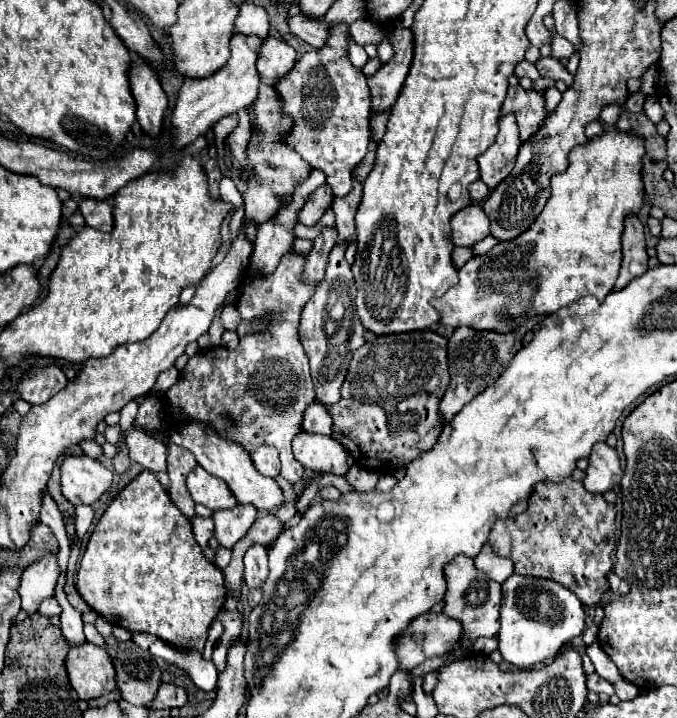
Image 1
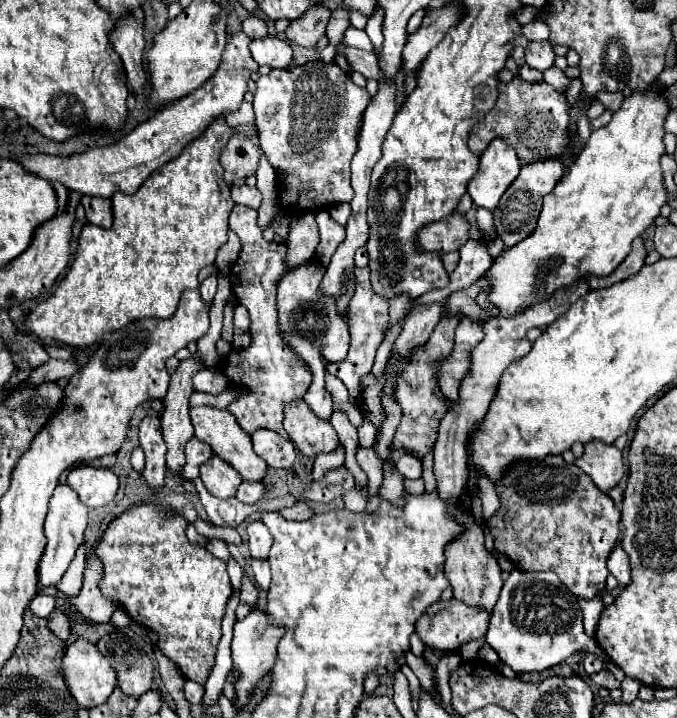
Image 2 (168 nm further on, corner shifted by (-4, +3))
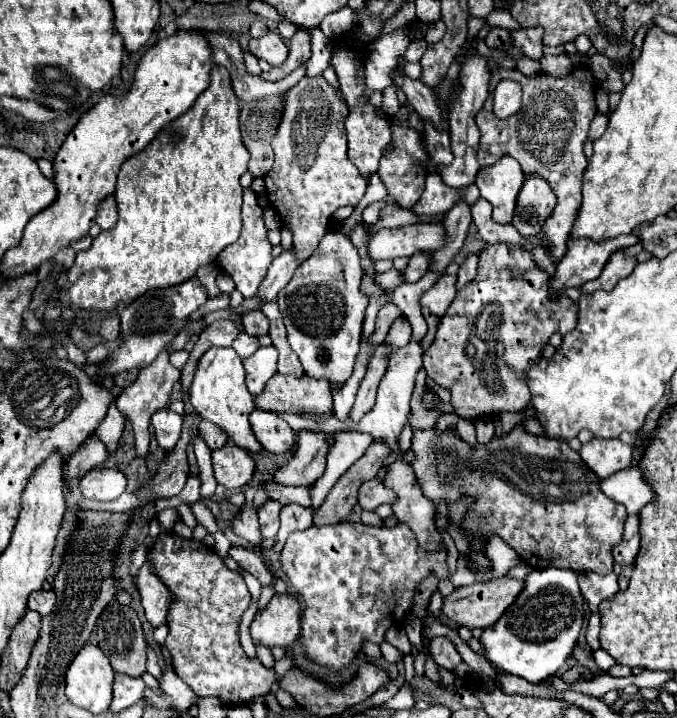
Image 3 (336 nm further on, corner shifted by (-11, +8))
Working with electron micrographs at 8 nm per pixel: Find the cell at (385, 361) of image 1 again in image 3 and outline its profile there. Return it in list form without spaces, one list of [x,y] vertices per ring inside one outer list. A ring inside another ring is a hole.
[[[471,254],[471,256],[467,256],[467,260],[461,264],[459,274],[457,274],[457,288],[467,286],[467,282],[471,282],[471,280],[475,278],[477,262],[479,262],[479,254]]]

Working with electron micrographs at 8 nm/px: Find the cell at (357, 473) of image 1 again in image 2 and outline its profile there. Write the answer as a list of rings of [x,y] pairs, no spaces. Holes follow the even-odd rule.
[[[354,485],[350,491],[344,493],[342,499],[344,499],[346,509],[360,513],[360,511],[366,509],[366,503],[368,503],[368,487],[360,489],[360,485]]]

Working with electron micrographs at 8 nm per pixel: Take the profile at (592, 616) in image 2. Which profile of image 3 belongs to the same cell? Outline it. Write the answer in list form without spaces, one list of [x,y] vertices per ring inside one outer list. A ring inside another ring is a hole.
[[[587,572],[587,574],[579,574],[579,586],[581,586],[581,594],[587,598],[591,612],[597,612],[599,602],[605,598],[611,598],[619,586],[617,586],[617,574],[605,574],[599,576],[595,572]]]

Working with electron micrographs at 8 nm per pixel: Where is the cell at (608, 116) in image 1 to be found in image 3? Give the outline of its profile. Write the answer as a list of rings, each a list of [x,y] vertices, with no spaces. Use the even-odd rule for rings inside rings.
[[[597,114],[597,116],[593,118],[593,122],[591,122],[591,128],[589,128],[587,138],[589,138],[589,140],[601,138],[601,134],[605,132],[605,128],[607,128],[607,118],[605,118],[605,114]]]

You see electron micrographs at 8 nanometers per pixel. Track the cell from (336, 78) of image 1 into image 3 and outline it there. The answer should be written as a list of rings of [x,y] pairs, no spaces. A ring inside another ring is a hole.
[[[303,78],[287,94],[287,110],[279,132],[271,140],[275,164],[265,176],[267,198],[279,214],[283,226],[293,232],[293,252],[297,264],[303,264],[327,234],[329,216],[341,206],[357,206],[365,194],[367,182],[347,158],[347,138],[343,122],[349,114],[347,104],[335,94],[325,78]]]

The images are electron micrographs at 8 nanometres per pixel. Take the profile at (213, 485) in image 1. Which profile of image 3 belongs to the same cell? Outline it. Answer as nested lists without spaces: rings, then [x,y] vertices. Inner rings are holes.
[[[225,444],[223,448],[213,450],[213,470],[217,482],[225,490],[241,490],[251,482],[255,462],[247,450],[235,444]]]

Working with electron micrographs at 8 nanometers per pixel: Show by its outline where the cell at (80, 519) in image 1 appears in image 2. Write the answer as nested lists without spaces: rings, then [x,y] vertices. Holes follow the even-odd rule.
[[[82,543],[68,567],[68,571],[64,573],[58,589],[72,595],[72,597],[78,597],[80,595],[80,589],[82,589],[82,575],[84,575],[84,569],[86,569],[86,543]]]

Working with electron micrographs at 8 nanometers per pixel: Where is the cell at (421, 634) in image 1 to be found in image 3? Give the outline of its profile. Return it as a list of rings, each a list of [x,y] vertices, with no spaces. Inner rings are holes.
[[[503,576],[497,580],[489,582],[475,582],[471,586],[457,588],[453,594],[445,596],[443,600],[443,614],[453,620],[457,626],[467,626],[467,628],[487,628],[499,620],[499,616],[515,602],[515,598],[521,594],[525,588],[525,580],[517,580],[511,576]]]

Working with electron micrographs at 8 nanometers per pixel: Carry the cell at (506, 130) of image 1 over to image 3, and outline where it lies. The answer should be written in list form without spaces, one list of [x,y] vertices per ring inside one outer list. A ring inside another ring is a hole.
[[[503,158],[497,160],[489,168],[481,168],[475,184],[481,190],[481,196],[493,204],[493,220],[497,224],[511,224],[517,194],[525,182],[523,170],[519,168],[517,160]]]

